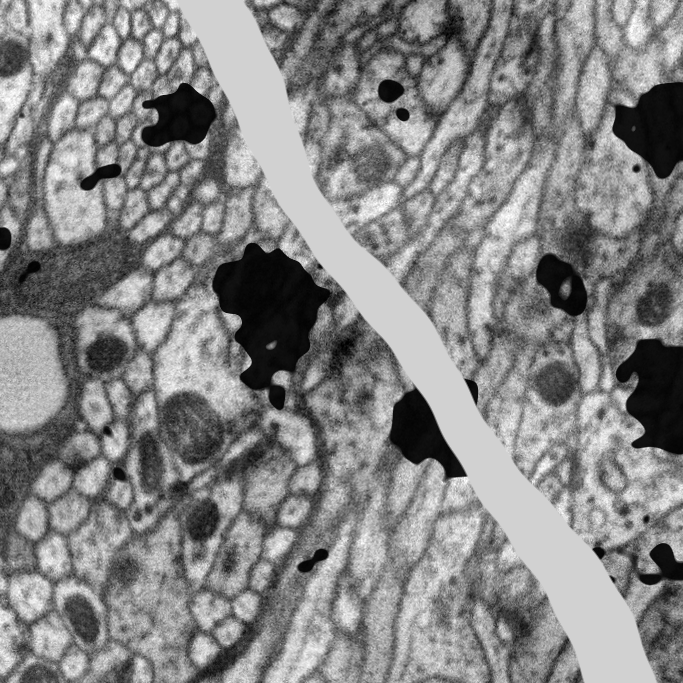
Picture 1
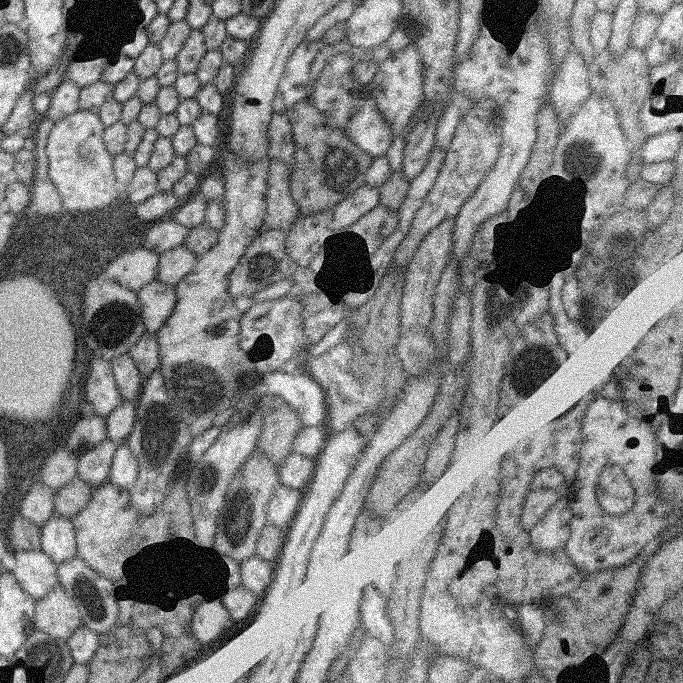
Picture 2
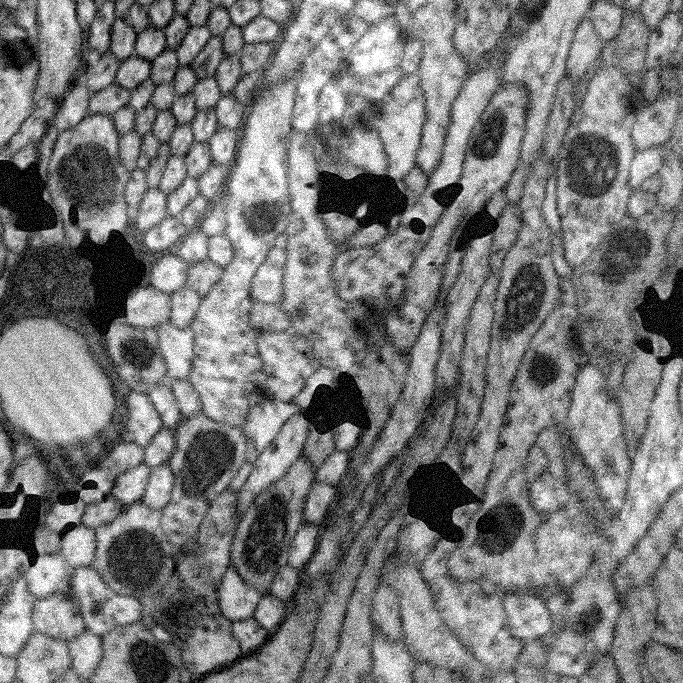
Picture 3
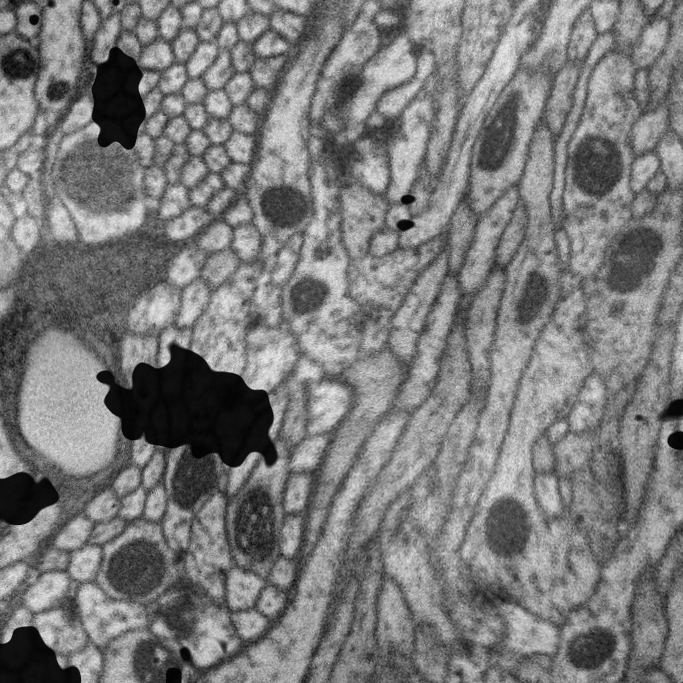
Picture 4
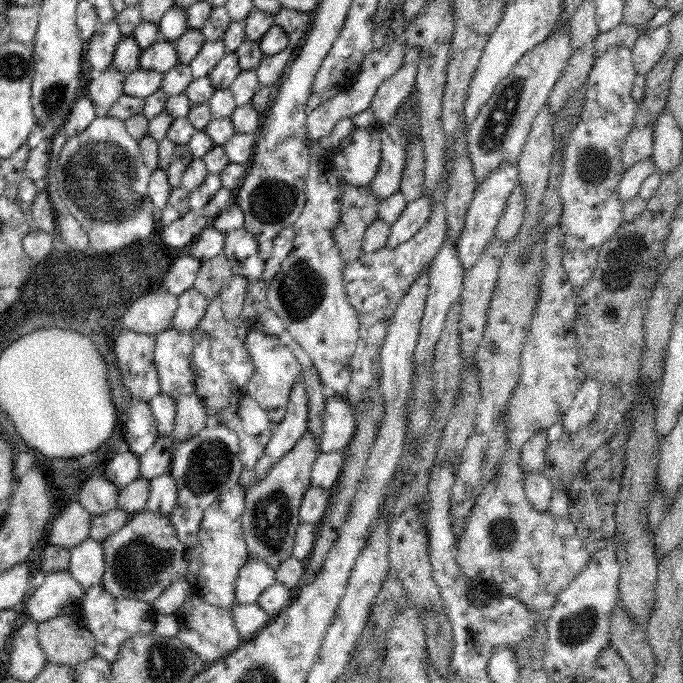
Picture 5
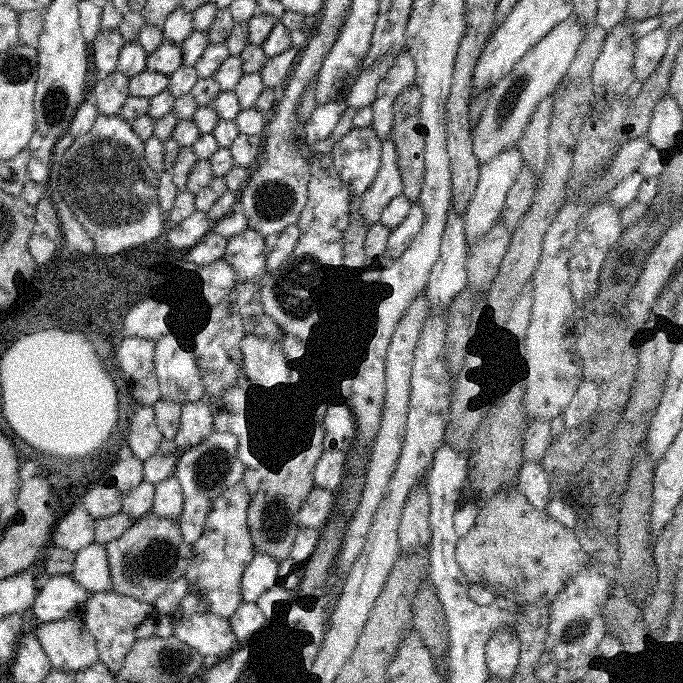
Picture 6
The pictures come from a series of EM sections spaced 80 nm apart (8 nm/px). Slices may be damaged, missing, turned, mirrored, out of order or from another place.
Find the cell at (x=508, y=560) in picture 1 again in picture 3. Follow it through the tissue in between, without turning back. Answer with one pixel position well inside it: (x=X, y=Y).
(x=549, y=495)

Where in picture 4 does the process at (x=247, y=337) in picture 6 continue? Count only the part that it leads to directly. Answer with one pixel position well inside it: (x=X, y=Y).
(x=272, y=357)

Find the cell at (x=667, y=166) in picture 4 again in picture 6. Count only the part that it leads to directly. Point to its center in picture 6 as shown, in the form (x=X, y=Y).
(x=666, y=130)

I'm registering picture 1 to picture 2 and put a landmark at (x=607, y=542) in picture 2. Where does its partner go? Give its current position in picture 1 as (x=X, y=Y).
(x=610, y=521)

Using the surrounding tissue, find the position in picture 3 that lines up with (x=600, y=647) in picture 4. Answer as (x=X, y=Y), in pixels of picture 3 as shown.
(x=594, y=618)

